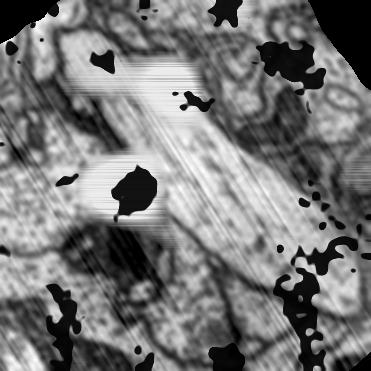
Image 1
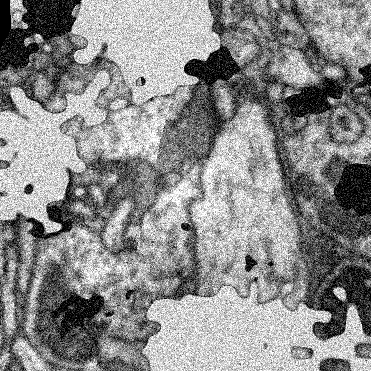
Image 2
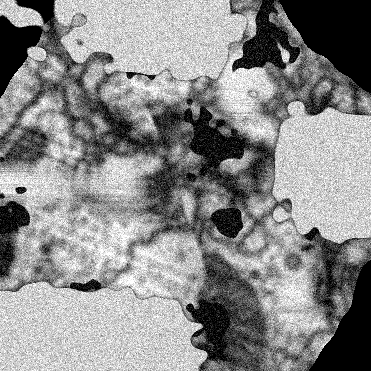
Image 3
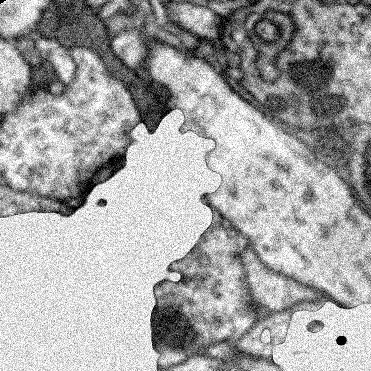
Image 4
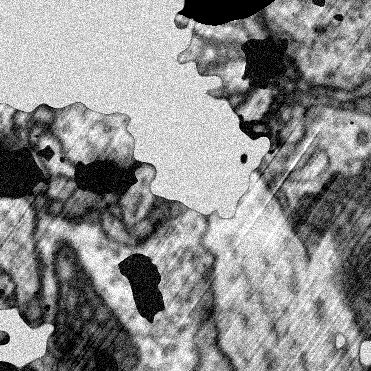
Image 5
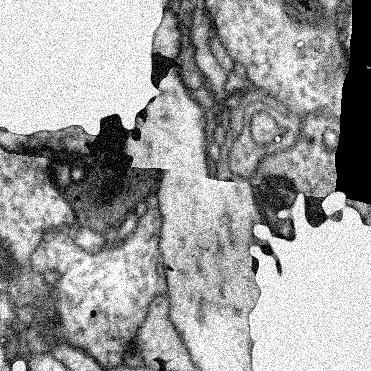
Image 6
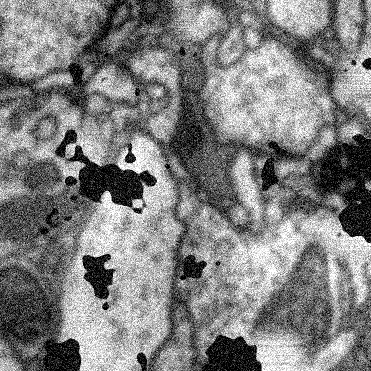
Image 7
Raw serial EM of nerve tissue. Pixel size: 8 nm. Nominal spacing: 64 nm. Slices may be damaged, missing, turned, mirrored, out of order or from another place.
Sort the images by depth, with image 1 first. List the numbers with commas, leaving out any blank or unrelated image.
1, 6, 4, 2, 7, 5, 3

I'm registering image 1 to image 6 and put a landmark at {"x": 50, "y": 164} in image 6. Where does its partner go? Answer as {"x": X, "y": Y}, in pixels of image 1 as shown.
{"x": 62, "y": 253}

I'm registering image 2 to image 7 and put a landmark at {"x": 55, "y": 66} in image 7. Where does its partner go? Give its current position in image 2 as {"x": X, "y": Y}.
{"x": 343, "y": 61}

